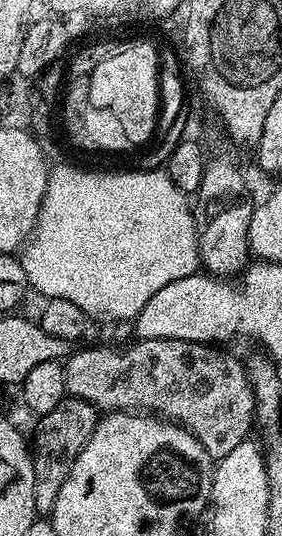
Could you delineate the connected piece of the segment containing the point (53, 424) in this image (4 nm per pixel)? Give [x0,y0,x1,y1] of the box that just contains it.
[32,397,100,516]

